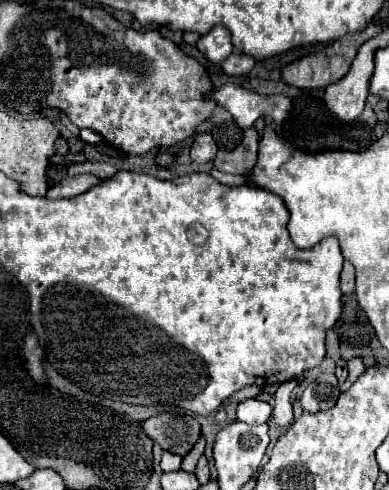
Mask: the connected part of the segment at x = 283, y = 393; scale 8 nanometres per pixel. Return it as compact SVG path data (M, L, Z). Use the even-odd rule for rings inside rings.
M287 381L287 383L281 383L277 393L275 393L275 407L273 407L273 421L277 425L287 425L293 421L293 407L291 407L291 401L289 401L289 395L291 395L291 389L297 385L297 381Z

